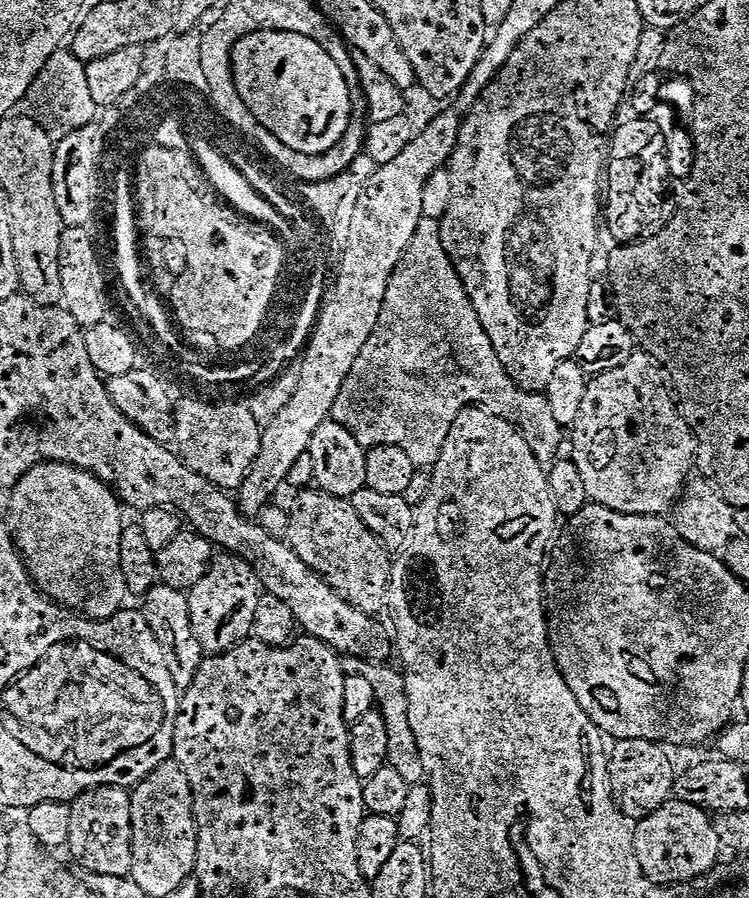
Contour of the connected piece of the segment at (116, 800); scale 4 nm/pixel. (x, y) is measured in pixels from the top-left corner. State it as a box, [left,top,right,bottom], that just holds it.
[70,786,138,877]

